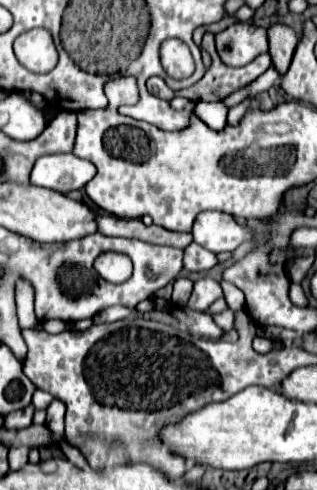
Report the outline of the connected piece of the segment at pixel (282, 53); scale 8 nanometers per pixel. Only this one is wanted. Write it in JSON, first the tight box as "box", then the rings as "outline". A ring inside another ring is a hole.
{"box":[268,24,298,74],"outline":[[[272,24],[268,28],[268,52],[272,56],[272,64],[280,74],[288,70],[290,58],[294,54],[294,48],[298,46],[296,32],[286,24]]]}

